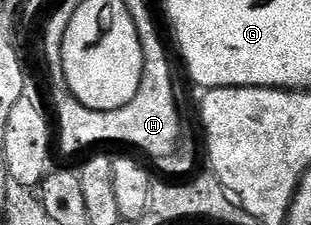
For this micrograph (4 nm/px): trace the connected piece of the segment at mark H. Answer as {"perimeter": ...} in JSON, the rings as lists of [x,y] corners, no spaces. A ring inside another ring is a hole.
{"perimeter":[[[154,18],[149,27],[141,27],[139,45],[143,49],[143,77],[139,83],[139,93],[119,109],[110,111],[90,111],[88,107],[78,106],[77,123],[81,128],[77,131],[73,143],[77,147],[89,147],[92,143],[126,143],[129,147],[138,147],[149,155],[154,155],[160,161],[168,160],[169,156],[178,150],[177,142],[181,139],[181,115],[177,112],[177,91],[173,88],[173,67],[169,64],[169,51],[161,40],[158,20]]]}

